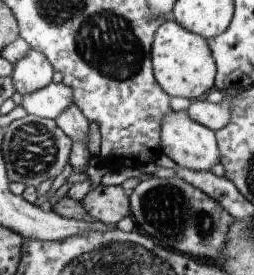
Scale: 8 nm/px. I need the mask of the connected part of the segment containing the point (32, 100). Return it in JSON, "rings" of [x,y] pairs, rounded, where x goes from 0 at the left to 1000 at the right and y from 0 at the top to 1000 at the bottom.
{"rings":[[[205,298],[130,345],[91,349],[79,382],[114,418],[220,436],[256,400],[272,400],[287,375],[287,320],[248,298]]]}

